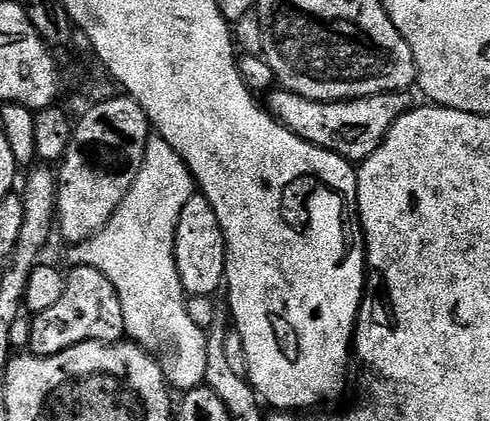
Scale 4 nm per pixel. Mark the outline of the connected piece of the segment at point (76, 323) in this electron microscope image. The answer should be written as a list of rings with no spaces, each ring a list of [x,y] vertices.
[[[82,264],[66,275],[59,297],[38,318],[41,319],[33,326],[31,350],[39,358],[62,354],[84,342],[111,344],[120,341],[125,334],[122,305],[119,304],[114,285],[98,269],[88,264]]]

